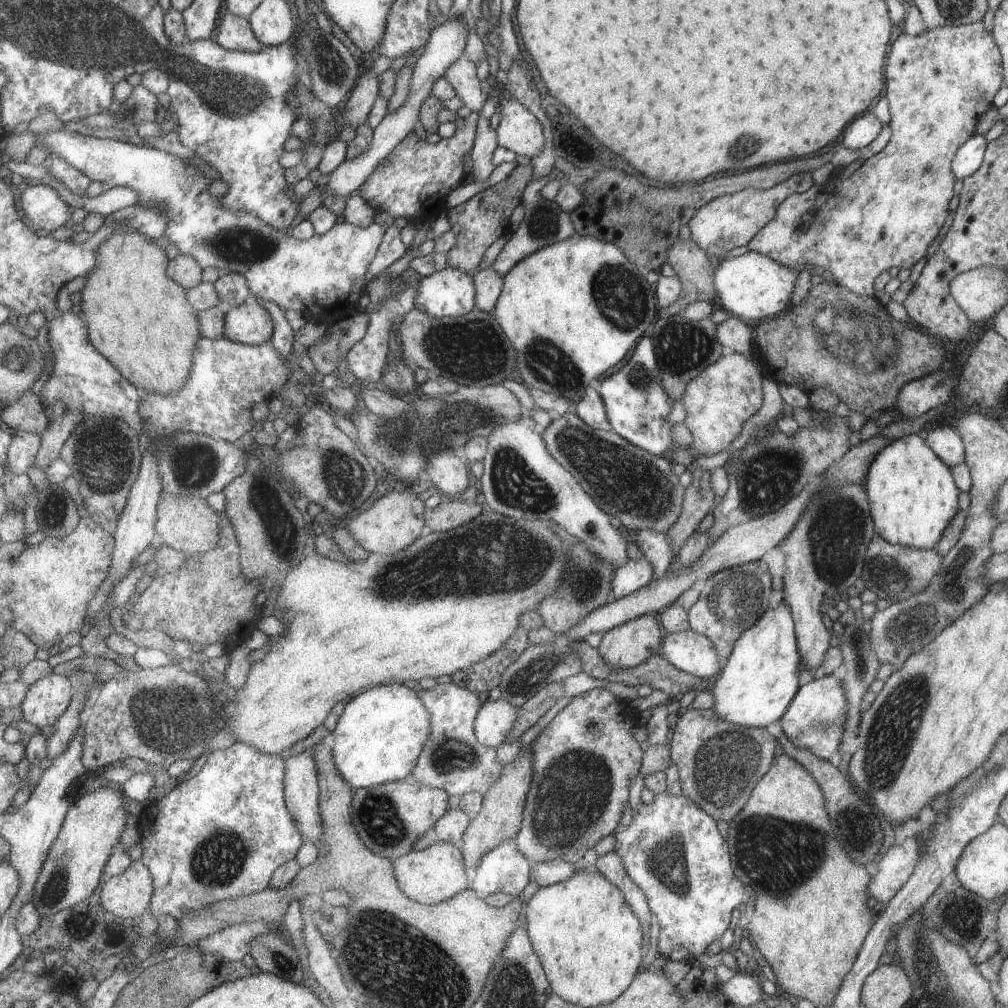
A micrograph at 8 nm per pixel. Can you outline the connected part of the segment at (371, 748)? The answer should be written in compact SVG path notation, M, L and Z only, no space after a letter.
M377 686L347 702L347 708L333 730L333 756L339 772L355 790L377 788L389 782L411 778L431 738L431 712L419 690L407 686Z

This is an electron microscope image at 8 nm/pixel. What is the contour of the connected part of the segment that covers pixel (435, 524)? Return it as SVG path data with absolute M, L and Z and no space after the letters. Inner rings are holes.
M445 500L439 508L431 510L429 514L429 532L451 532L457 530L473 520L477 520L485 510L477 502L463 502L463 500Z

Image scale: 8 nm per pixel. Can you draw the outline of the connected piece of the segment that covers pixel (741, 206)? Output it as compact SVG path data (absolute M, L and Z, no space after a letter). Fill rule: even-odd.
M803 172L803 174L793 174L791 178L779 182L777 186L773 186L769 190L747 188L747 190L741 190L731 196L719 196L711 204L703 206L699 210L699 214L695 214L695 218L689 222L691 240L697 242L713 260L719 260L719 258L723 258L723 254L727 250L747 246L759 234L759 230L763 230L763 226L767 226L767 222L771 222L775 218L775 212L785 198L789 198L791 194L803 194L811 186L813 186L811 174Z

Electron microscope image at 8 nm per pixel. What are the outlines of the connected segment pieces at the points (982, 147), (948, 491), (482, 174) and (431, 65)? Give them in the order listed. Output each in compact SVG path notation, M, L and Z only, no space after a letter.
M973 134L967 142L963 142L963 146L959 146L959 150L955 152L955 158L953 158L955 178L963 180L963 178L975 174L979 170L979 166L983 164L985 152L987 152L985 136Z
M943 420L933 422L933 430L927 432L925 436L927 440L921 440L919 434L907 434L901 436L893 442L889 442L881 452L875 454L867 476L863 478L863 486L867 492L867 500L869 500L869 510L871 510L871 518L875 524L875 536L879 534L883 540L887 540L889 544L895 546L905 546L905 548L915 548L915 550L933 550L941 536L943 530L949 526L949 522L955 518L957 514L957 484L953 484L955 480L951 470L953 466L961 464L965 460L965 448L961 442L961 436L957 436L955 430L951 430Z
M481 118L481 130L483 132L479 134L479 142L475 144L475 150L471 154L471 158L473 158L473 170L471 170L473 182L485 182L493 174L495 164L491 160L493 160L493 152L499 146L499 132L491 128L489 120Z
M447 18L445 24L433 28L431 42L427 44L425 52L419 56L419 60L417 60L417 64L415 64L415 74L413 74L413 82L411 82L411 94L409 94L409 98L407 98L409 102L407 102L401 110L389 114L389 116L375 128L375 138L371 140L371 146L369 146L361 156L357 156L355 160L349 160L349 158L347 158L347 160L331 174L331 180L329 180L325 186L321 186L321 190L317 190L317 192L313 190L311 196L305 196L305 198L299 200L299 208L301 208L303 220L309 218L315 210L323 208L327 198L331 198L331 196L335 196L335 198L349 198L355 190L361 190L361 188L365 186L365 182L369 180L369 176L381 166L381 162L387 160L387 158L393 154L393 150L417 128L417 124L421 122L423 104L433 96L435 84L437 84L441 78L445 78L445 74L449 72L449 68L451 68L453 64L457 64L457 62L465 56L467 36L469 36L469 28L467 28L467 24L465 24L463 20L457 22L457 20L449 20L449 18Z

